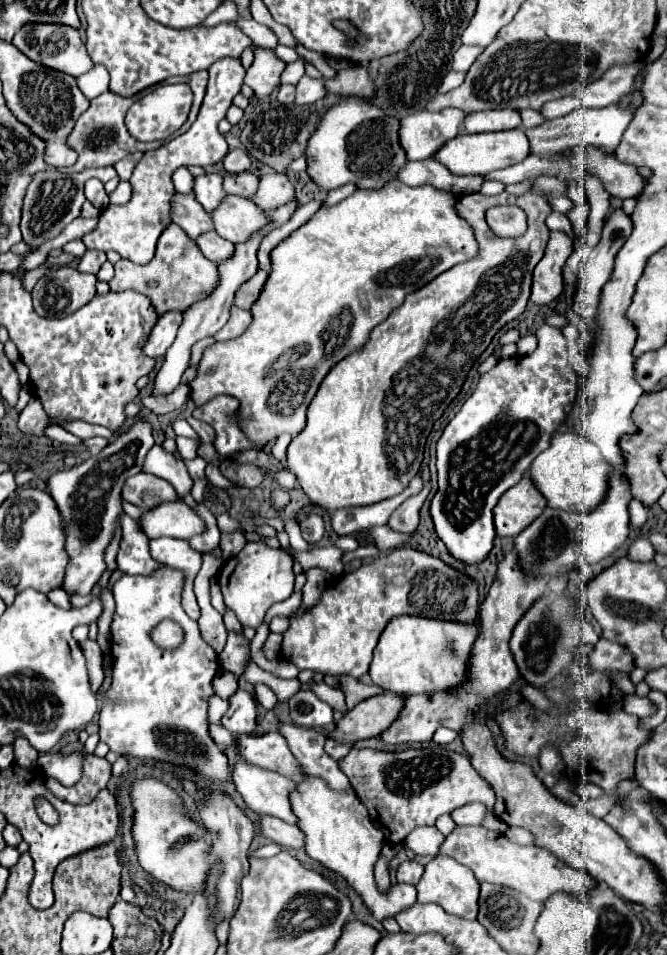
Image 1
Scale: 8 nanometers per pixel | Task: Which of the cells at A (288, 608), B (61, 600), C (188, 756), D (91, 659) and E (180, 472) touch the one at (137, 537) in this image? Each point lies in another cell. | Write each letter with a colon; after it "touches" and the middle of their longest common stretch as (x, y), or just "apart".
A: apart
B: apart
C: touches (141, 574)
D: apart
E: apart

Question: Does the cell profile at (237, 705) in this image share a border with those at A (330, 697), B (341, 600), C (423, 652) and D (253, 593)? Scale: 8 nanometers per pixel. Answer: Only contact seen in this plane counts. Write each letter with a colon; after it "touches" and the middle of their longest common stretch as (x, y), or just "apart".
A: apart
B: apart
C: apart
D: apart

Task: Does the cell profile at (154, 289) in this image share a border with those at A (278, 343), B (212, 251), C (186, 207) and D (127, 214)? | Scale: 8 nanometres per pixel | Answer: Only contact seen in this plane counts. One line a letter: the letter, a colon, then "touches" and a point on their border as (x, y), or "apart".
A: apart
B: touches (203, 253)
C: touches (183, 230)
D: touches (154, 251)

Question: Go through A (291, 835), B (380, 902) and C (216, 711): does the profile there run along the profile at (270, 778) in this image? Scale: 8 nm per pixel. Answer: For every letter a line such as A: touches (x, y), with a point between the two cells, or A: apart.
A: touches (279, 819)
B: touches (290, 804)
C: apart

